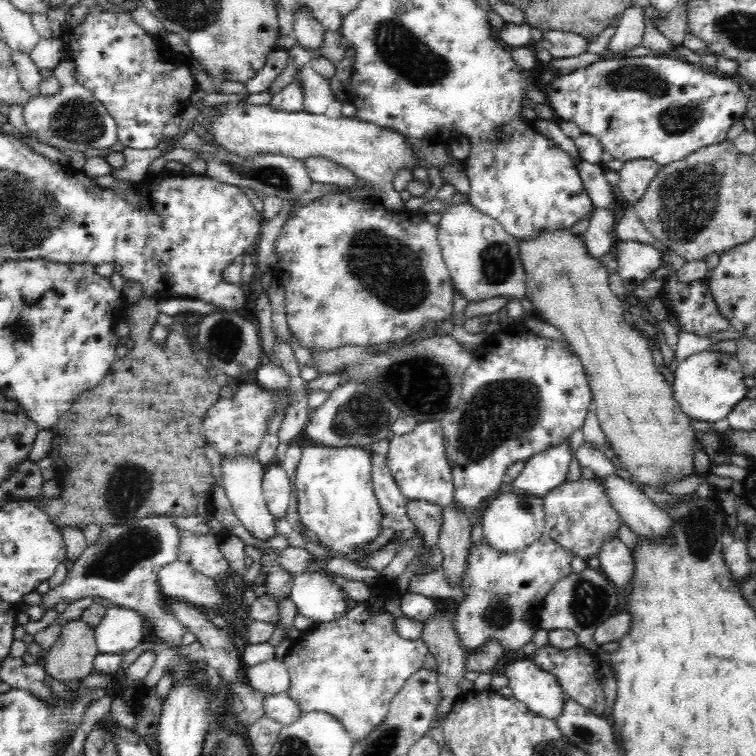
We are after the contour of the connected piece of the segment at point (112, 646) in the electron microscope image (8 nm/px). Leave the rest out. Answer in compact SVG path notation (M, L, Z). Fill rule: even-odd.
M110 605L94 631L97 652L126 655L144 641L142 617L120 605Z

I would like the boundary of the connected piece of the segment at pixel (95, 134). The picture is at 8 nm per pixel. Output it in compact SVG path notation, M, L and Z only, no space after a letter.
M62 58L62 62L53 70L61 89L52 96L32 97L22 110L22 121L40 142L58 149L72 150L75 155L82 148L108 148L116 142L116 121L110 117L102 103L94 98L88 89L75 79L75 67L71 58Z

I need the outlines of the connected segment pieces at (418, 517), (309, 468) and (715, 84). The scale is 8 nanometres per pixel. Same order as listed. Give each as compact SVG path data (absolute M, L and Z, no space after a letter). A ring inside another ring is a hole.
M425 500L408 501L408 517L423 536L425 546L436 546L444 524L444 506Z
M305 446L295 470L298 488L298 513L302 525L308 526L318 540L322 540L334 552L366 558L354 554L356 546L374 540L380 532L381 506L374 496L371 477L372 452L368 448L348 446L346 448L323 448Z
M656 55L597 60L590 66L554 79L546 88L546 94L556 117L572 121L579 126L582 134L596 137L603 150L614 159L624 162L653 160L661 168L672 164L672 161L684 160L699 148L726 141L726 134L732 125L746 117L750 102L749 92L737 80L726 75L706 73L682 58Z

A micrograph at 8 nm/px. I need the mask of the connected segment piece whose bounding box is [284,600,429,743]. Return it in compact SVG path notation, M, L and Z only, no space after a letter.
M368 600L358 601L350 612L332 622L319 623L301 639L293 642L290 658L284 663L290 675L289 697L298 703L301 713L320 711L330 713L351 736L352 741L363 741L383 720L392 699L402 690L406 681L420 670L429 652L426 643L404 640L397 631L399 612L389 605L374 608Z

